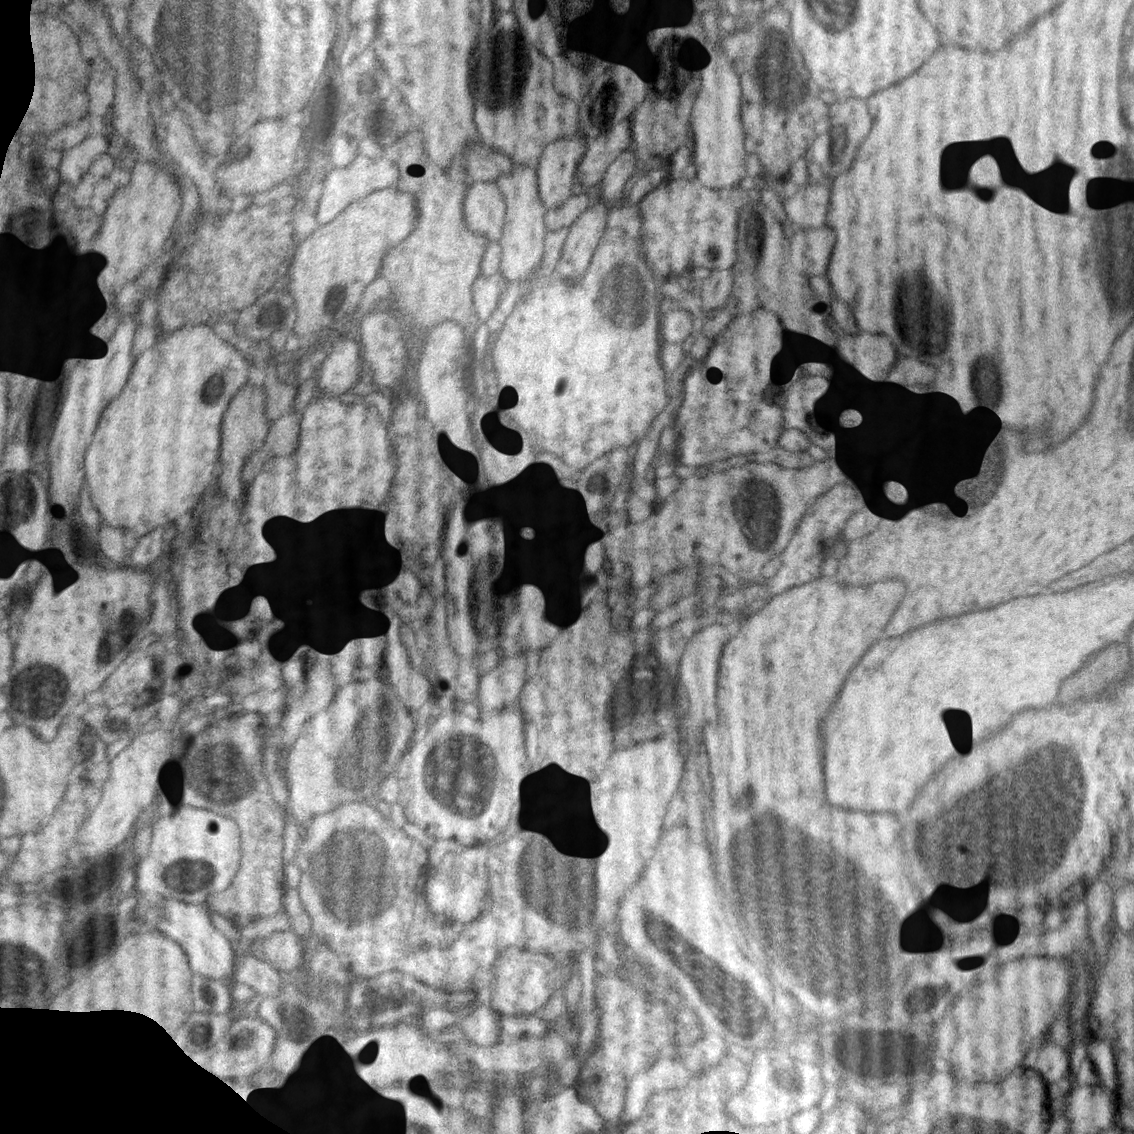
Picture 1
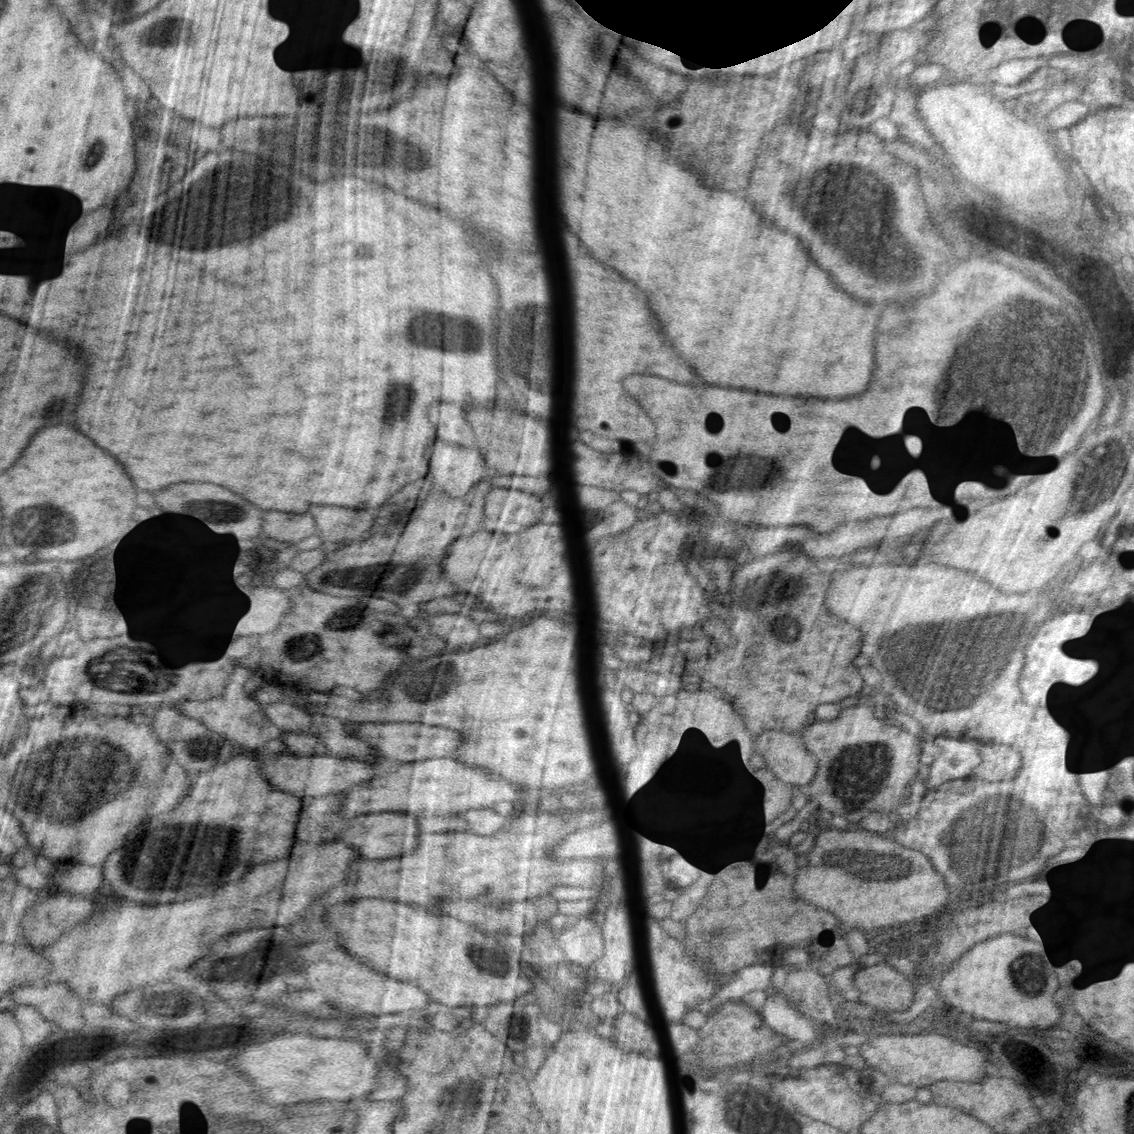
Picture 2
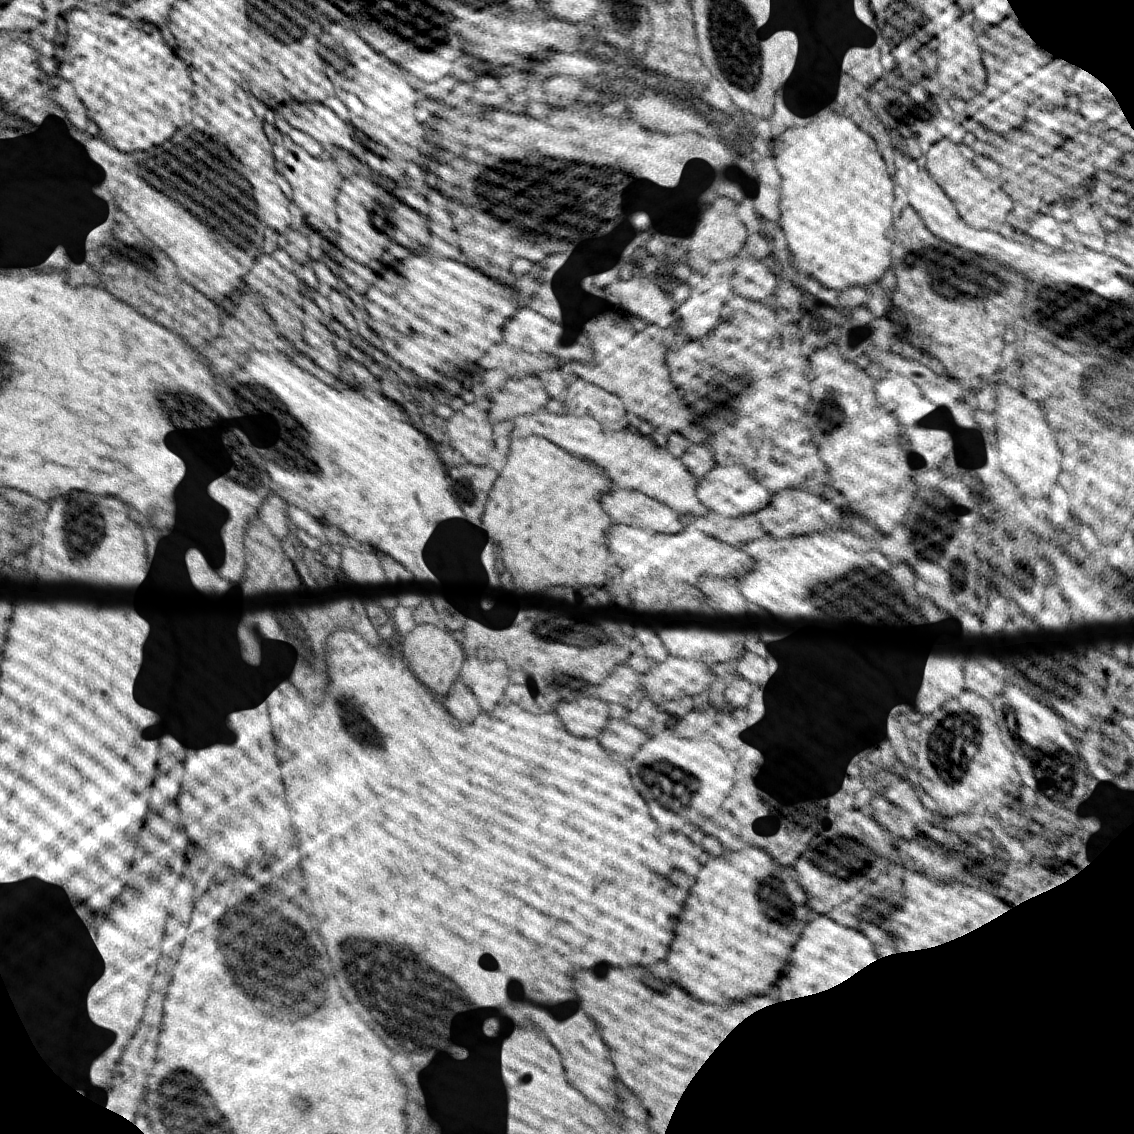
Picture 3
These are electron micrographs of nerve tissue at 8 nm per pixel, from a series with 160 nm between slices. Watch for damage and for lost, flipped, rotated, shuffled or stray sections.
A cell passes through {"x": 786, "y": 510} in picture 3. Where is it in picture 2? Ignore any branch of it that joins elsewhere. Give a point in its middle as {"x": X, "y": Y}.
{"x": 123, "y": 949}

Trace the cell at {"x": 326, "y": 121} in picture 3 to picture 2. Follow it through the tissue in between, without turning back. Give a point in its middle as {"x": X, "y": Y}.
{"x": 960, "y": 757}

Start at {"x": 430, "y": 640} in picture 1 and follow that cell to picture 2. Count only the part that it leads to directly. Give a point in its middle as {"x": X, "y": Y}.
{"x": 774, "y": 798}

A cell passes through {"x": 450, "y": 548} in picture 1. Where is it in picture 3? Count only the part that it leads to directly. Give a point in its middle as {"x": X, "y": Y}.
{"x": 434, "y": 315}

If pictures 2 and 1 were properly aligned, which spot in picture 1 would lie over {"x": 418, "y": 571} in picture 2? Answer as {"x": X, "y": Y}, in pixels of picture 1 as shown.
{"x": 750, "y": 314}

